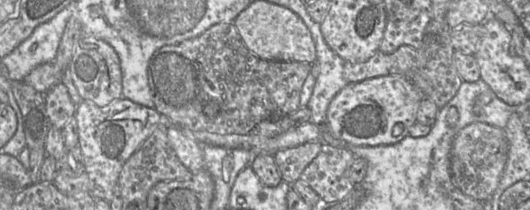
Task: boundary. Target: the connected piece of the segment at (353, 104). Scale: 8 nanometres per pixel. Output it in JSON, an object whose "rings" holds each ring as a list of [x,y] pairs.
{"rings":[[[387,75],[348,83],[330,102],[325,123],[337,139],[349,145],[392,145],[409,135],[422,98],[404,76]]]}

